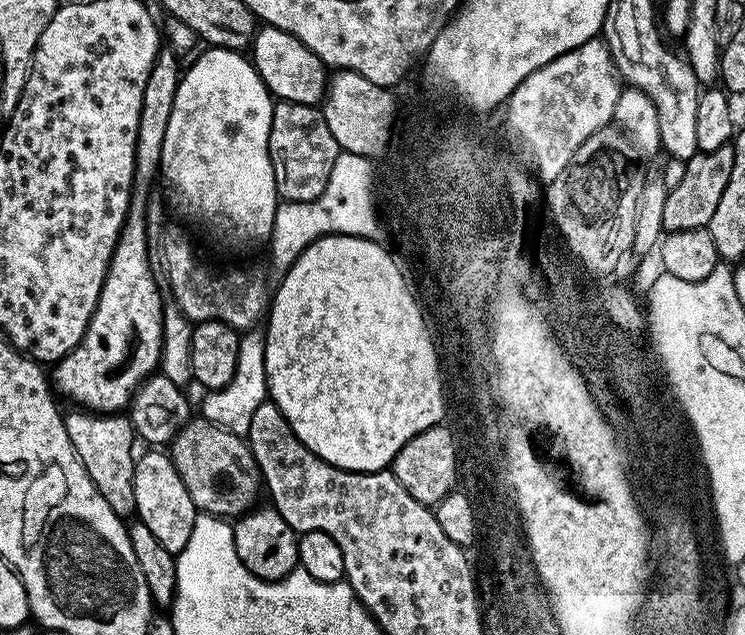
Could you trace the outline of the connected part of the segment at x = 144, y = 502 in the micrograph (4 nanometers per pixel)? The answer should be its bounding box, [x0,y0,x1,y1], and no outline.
[134,450,198,554]

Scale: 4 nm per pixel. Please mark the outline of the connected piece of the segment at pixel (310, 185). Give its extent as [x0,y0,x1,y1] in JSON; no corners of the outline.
[270,100,342,202]

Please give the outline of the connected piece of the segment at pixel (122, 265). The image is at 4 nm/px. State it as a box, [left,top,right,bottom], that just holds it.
[50,50,182,414]

